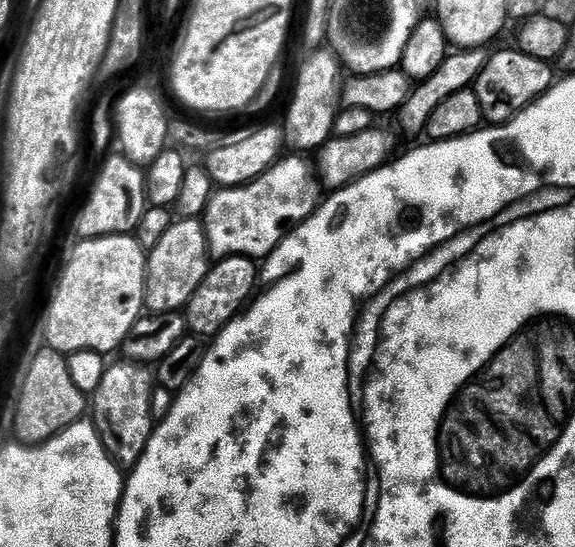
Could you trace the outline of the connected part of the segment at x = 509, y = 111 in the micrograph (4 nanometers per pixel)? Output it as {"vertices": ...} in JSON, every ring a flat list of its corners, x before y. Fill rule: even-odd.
{"vertices":[[516,47,504,49,501,53,493,52,489,56,486,67,476,76,474,86,478,103,482,107,484,121,492,127,513,121,518,114,523,113,527,105,537,101,547,89,552,88,554,84,552,68,549,62,534,59,520,52]]}

